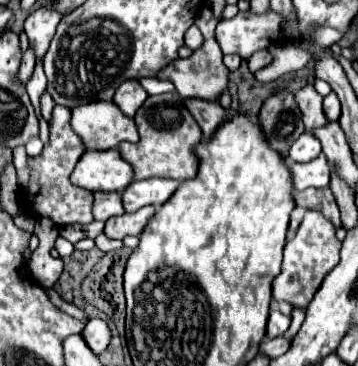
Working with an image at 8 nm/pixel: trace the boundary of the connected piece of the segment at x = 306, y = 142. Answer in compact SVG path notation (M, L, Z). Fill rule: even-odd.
M302 133L298 141L290 147L290 159L292 161L312 161L320 155L320 141L312 133Z

